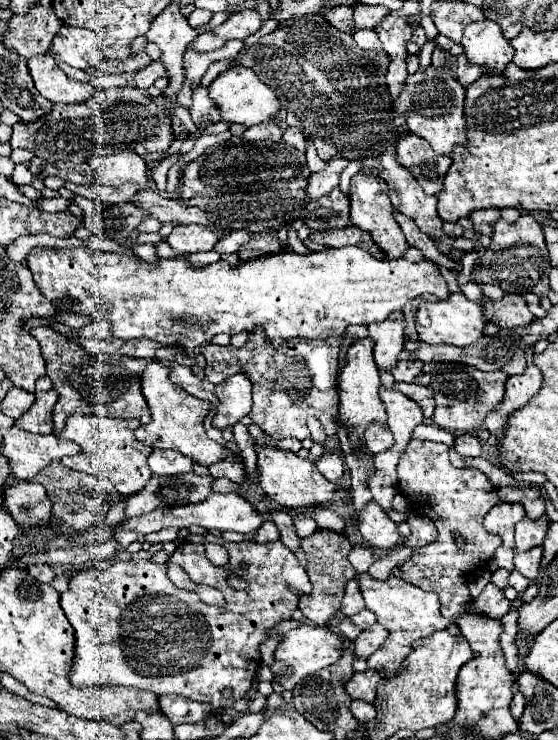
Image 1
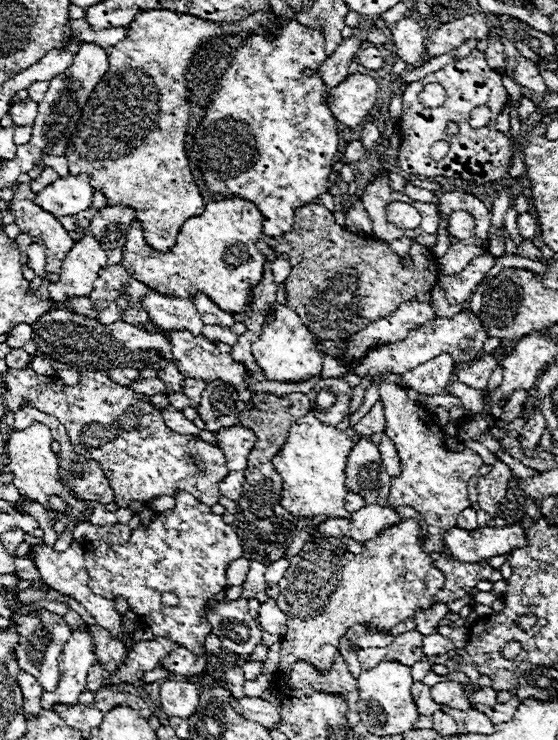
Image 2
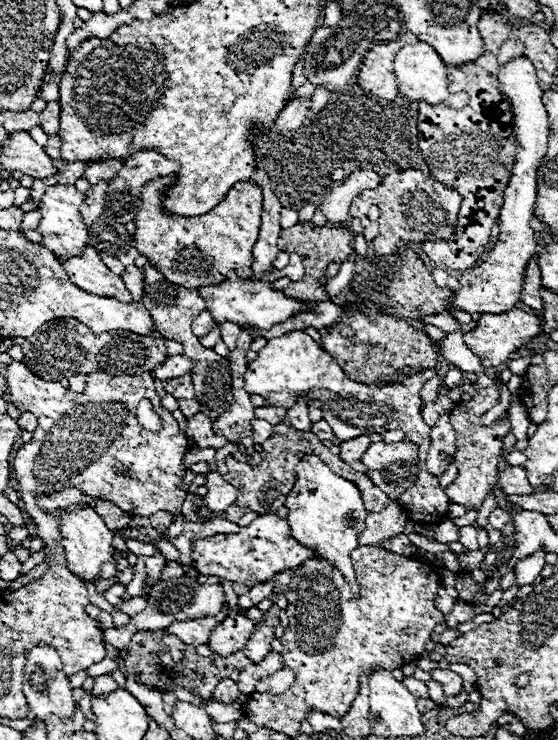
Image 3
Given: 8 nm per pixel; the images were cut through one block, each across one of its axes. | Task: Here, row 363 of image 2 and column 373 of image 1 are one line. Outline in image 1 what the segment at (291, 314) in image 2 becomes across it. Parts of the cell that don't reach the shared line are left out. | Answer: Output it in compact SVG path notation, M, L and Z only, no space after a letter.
M346 246L338 250L330 248L326 252L314 252L310 256L302 256L294 252L278 252L266 258L242 262L240 266L228 266L224 260L220 260L202 268L194 268L188 262L164 260L164 258L162 258L162 264L152 266L134 254L126 256L126 254L112 254L112 252L96 252L90 248L78 248L78 250L34 248L28 254L28 266L34 274L34 280L40 292L48 300L60 300L66 294L76 298L82 306L82 312L90 314L94 322L110 320L114 324L116 338L120 340L150 338L164 346L180 344L182 348L190 348L190 350L194 346L202 346L210 342L220 332L226 332L226 334L236 334L242 330L250 332L254 330L254 326L262 326L274 346L294 336L304 336L304 338L344 336L346 326L382 322L392 312L402 310L402 306L408 300L414 300L422 294L436 294L440 300L450 298L446 280L434 262L426 258L414 264L402 258L378 260L370 252L354 246Z

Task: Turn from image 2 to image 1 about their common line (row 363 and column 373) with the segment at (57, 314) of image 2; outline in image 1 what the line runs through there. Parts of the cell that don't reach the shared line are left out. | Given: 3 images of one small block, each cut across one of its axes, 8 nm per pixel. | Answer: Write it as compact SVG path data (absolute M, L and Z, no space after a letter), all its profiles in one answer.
M304 14L304 16L292 16L286 22L280 22L278 28L266 36L262 36L258 42L244 46L242 56L236 58L232 66L246 66L252 68L258 78L274 88L280 104L288 112L288 126L300 128L316 146L318 156L324 162L330 162L332 158L344 158L348 162L360 162L362 168L376 168L378 176L384 178L390 186L390 200L398 212L412 218L422 232L428 236L434 236L438 240L438 250L448 254L452 248L452 240L442 230L442 220L436 212L436 196L428 196L418 180L412 176L408 168L402 168L396 160L396 136L398 130L394 128L394 116L392 110L392 96L388 92L386 84L386 70L390 64L390 56L384 50L362 50L354 38L346 32L338 32L334 26L326 24L326 20L320 14Z

